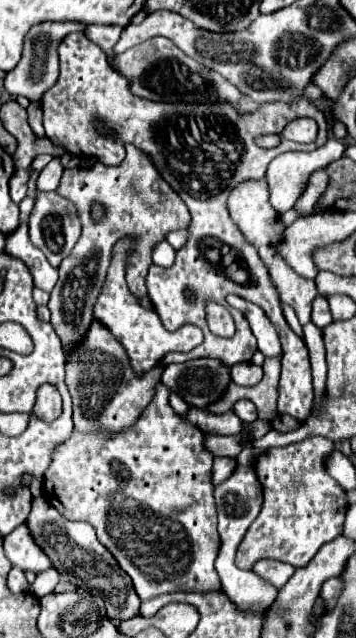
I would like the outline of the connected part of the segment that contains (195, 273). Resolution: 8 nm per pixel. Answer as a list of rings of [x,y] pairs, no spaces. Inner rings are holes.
[[[69,33],[59,45],[59,57],[61,57],[61,75],[57,83],[41,99],[45,135],[53,143],[63,145],[71,155],[97,157],[105,165],[119,165],[123,161],[125,143],[133,143],[137,149],[143,149],[147,155],[151,155],[161,177],[179,193],[179,197],[191,209],[193,221],[189,227],[191,237],[187,245],[181,251],[177,251],[177,259],[171,267],[163,269],[151,265],[147,275],[147,289],[149,289],[149,299],[155,305],[155,311],[161,317],[161,323],[167,331],[177,331],[183,325],[197,325],[203,331],[205,339],[199,347],[195,347],[189,353],[167,353],[163,363],[169,365],[169,363],[183,363],[191,359],[211,357],[221,361],[225,367],[233,367],[235,363],[251,361],[257,349],[251,327],[247,319],[237,309],[231,309],[226,301],[227,293],[243,295],[243,299],[253,301],[267,313],[267,317],[273,321],[281,337],[283,356],[278,383],[280,397],[277,400],[277,412],[280,415],[293,415],[297,421],[305,421],[313,405],[309,351],[305,343],[287,325],[283,317],[283,309],[279,305],[279,291],[271,283],[271,275],[263,265],[263,261],[259,259],[257,249],[243,237],[239,227],[233,223],[227,209],[227,197],[235,189],[235,185],[239,185],[239,181],[263,179],[267,165],[271,163],[273,157],[287,151],[313,151],[315,147],[323,145],[327,141],[327,129],[329,129],[325,115],[309,99],[299,99],[291,105],[267,103],[261,105],[259,111],[253,111],[249,115],[237,115],[231,105],[219,105],[219,113],[223,113],[223,121],[221,121],[215,115],[217,113],[215,105],[195,107],[183,103],[183,107],[175,107],[171,103],[153,103],[141,99],[131,93],[129,81],[107,63],[107,57],[101,51],[101,47],[91,43],[83,33]],[[293,115],[309,115],[317,121],[319,135],[315,143],[303,145],[293,141],[281,141],[281,145],[275,149],[261,149],[255,145],[253,139],[259,135],[281,133],[285,125],[293,121]],[[97,123],[101,123],[109,133],[97,131]],[[243,143],[245,143],[245,151],[241,157],[239,145]],[[207,237],[221,243],[221,251],[219,251],[221,259],[217,263],[211,263],[205,257]],[[187,287],[195,289],[197,293],[195,303],[185,299],[183,291]],[[207,301],[215,301],[223,305],[233,315],[237,325],[237,333],[233,335],[233,339],[223,339],[209,331],[205,319]]]

